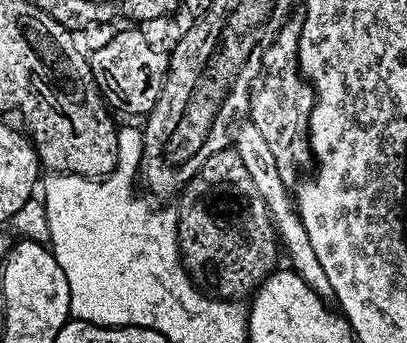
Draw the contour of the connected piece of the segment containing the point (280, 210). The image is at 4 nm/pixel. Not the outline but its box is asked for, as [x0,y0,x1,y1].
[233,124,330,295]

